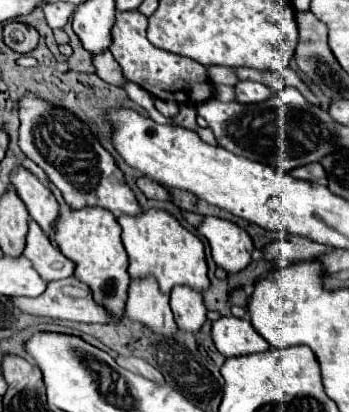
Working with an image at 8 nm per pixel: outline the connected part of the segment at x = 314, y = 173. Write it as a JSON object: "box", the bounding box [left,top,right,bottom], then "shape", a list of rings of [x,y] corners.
{"box":[294,163,328,185],"shape":[[[312,163],[308,167],[300,167],[294,171],[294,177],[296,179],[304,179],[304,181],[310,181],[310,183],[318,183],[318,185],[326,185],[328,179],[326,179],[326,173],[324,173],[324,167],[320,163]]]}

